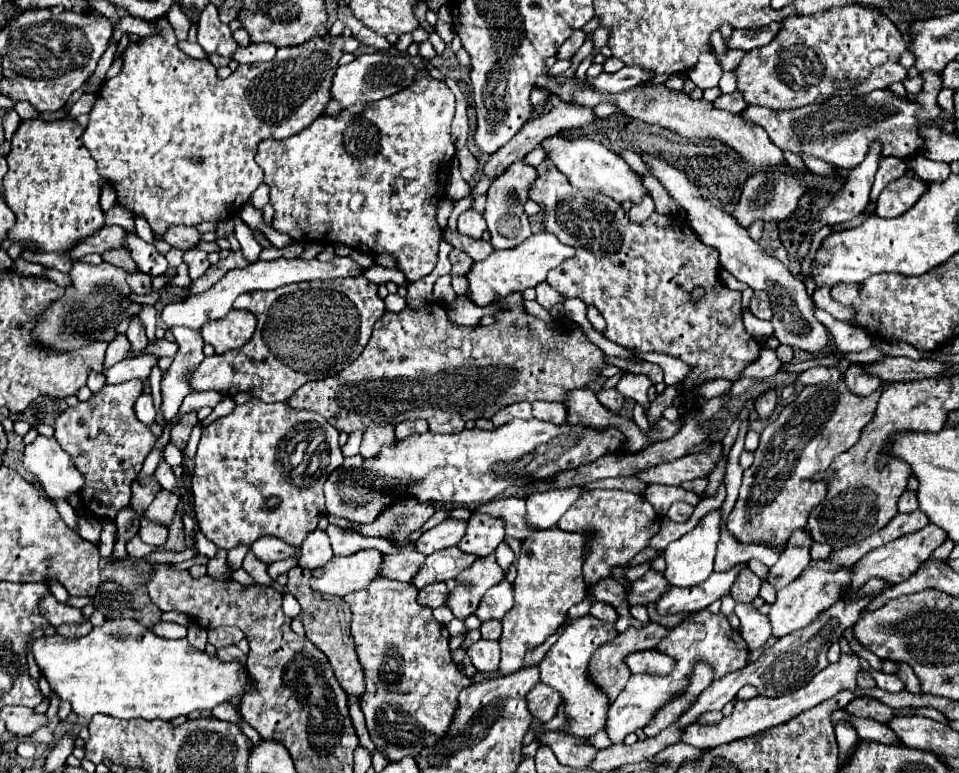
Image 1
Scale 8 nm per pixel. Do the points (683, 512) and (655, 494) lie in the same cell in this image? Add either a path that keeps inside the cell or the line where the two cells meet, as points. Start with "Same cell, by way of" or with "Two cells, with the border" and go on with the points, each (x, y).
Two cells, with the border (665, 517), (667, 511), (669, 511), (669, 507), (671, 507), (673, 503), (690, 503), (691, 505), (695, 506)

